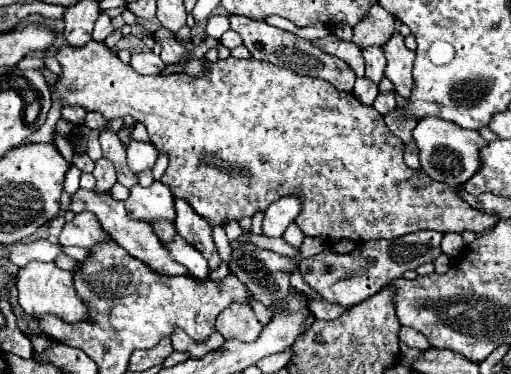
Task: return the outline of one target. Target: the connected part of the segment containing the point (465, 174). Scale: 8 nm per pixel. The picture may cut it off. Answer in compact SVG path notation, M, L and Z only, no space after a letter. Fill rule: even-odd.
M425 118L419 120L415 130L413 130L413 140L417 142L419 148L419 158L423 164L423 170L433 178L449 186L459 186L465 184L479 168L479 148L487 144L479 132L471 132L465 128L459 128L447 120L439 118Z

